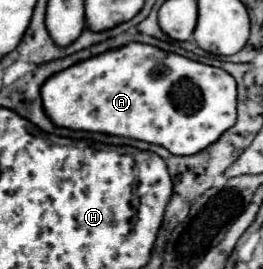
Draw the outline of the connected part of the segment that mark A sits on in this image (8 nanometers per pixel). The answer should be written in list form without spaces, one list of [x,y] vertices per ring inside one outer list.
[[[129,43],[121,49],[113,49],[113,51],[107,51],[103,55],[97,55],[97,57],[91,57],[87,61],[81,61],[73,67],[69,67],[67,71],[61,71],[51,76],[41,87],[41,98],[43,100],[43,107],[46,115],[51,115],[53,123],[57,127],[69,127],[69,129],[85,129],[85,131],[99,131],[99,133],[107,133],[107,135],[119,135],[119,137],[131,137],[131,139],[141,139],[141,141],[147,141],[147,143],[155,143],[155,145],[161,145],[165,147],[169,153],[173,155],[195,155],[203,149],[207,149],[211,143],[215,143],[227,129],[231,129],[237,121],[237,83],[235,79],[219,69],[219,67],[211,67],[211,65],[203,65],[203,63],[197,63],[197,61],[191,61],[191,59],[185,59],[181,55],[175,55],[175,53],[167,53],[159,47],[153,47],[153,45],[143,45],[143,43]]]

